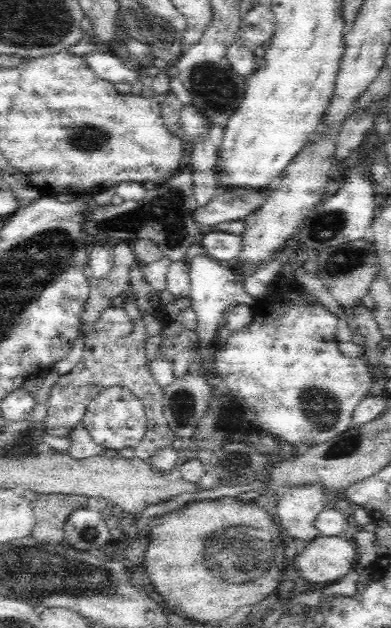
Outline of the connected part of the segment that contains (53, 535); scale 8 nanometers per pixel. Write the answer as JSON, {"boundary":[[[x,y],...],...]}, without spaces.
{"boundary":[[[24,491],[22,495],[31,502],[35,516],[31,535],[44,543],[63,542],[62,528],[67,516],[87,506],[87,498],[78,495],[38,494],[32,491]]]}

